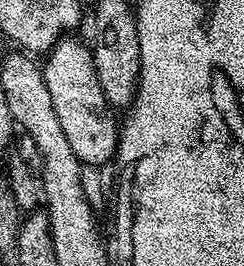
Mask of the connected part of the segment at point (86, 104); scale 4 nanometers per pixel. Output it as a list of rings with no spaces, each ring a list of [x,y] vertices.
[[[60,38],[50,52],[46,53],[41,67],[45,86],[53,98],[53,110],[65,129],[65,138],[73,154],[77,154],[80,165],[107,164],[116,159],[119,150],[119,129],[116,113],[97,82],[95,63],[91,61],[91,48],[75,38]]]

